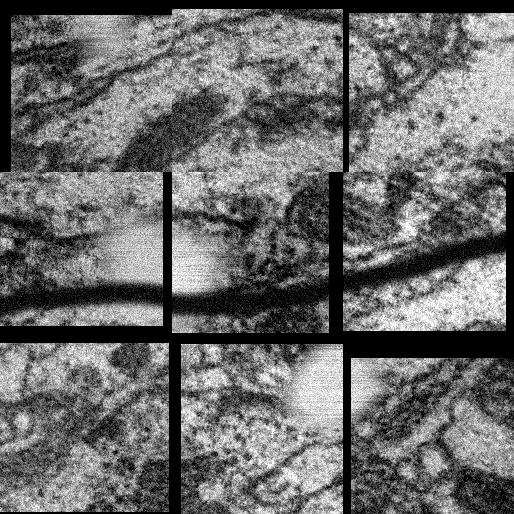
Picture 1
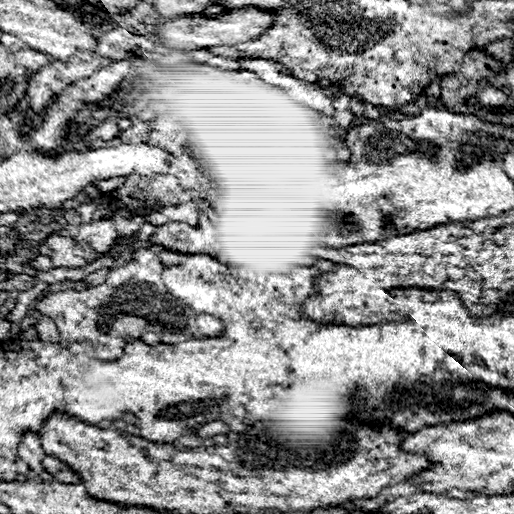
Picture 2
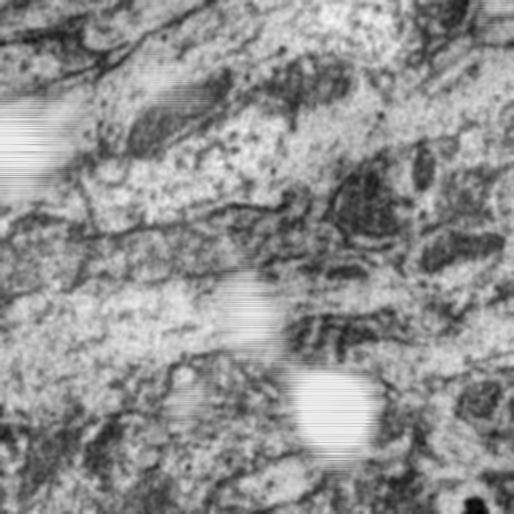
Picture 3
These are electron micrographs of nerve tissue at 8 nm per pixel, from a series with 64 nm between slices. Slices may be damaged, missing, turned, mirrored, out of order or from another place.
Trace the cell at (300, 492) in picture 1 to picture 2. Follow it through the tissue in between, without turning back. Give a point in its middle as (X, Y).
(192, 32)

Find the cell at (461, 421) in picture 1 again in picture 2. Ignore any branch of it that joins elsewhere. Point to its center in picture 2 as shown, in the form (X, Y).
(24, 12)

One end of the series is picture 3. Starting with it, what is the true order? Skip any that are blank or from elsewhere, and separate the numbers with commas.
3, 1, 2

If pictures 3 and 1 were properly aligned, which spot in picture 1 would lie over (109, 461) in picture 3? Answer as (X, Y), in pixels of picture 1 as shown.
(125, 440)

